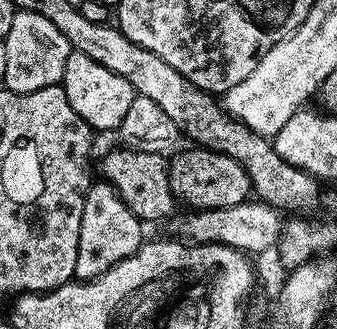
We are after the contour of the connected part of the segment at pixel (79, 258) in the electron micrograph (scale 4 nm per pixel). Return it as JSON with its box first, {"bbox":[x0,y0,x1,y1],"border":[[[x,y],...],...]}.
{"bbox":[74,182,144,280],"border":[[[105,182],[91,183],[84,198],[84,218],[80,218],[80,246],[76,250],[74,280],[94,280],[104,274],[104,270],[116,266],[116,262],[136,254],[136,250],[144,243],[142,228],[143,221],[138,220],[132,210],[128,210],[122,195],[112,185]]]}

